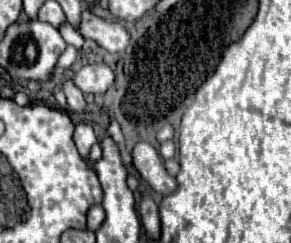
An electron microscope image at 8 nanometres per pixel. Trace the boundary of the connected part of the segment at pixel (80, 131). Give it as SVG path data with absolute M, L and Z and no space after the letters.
M77 124L77 126L75 126L75 136L73 136L73 138L75 138L77 150L79 150L81 158L85 160L85 164L87 164L91 170L95 170L95 162L91 162L91 160L89 160L91 146L97 142L93 128L91 128L89 124Z

